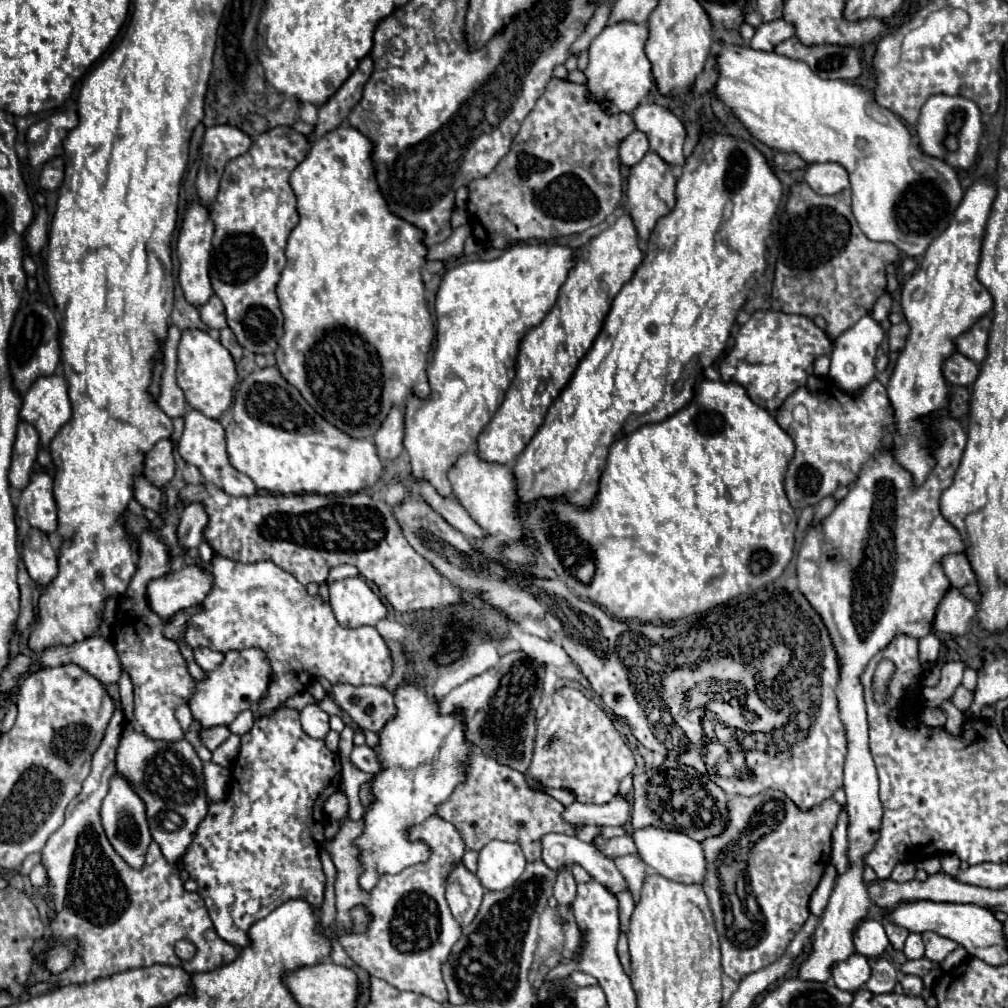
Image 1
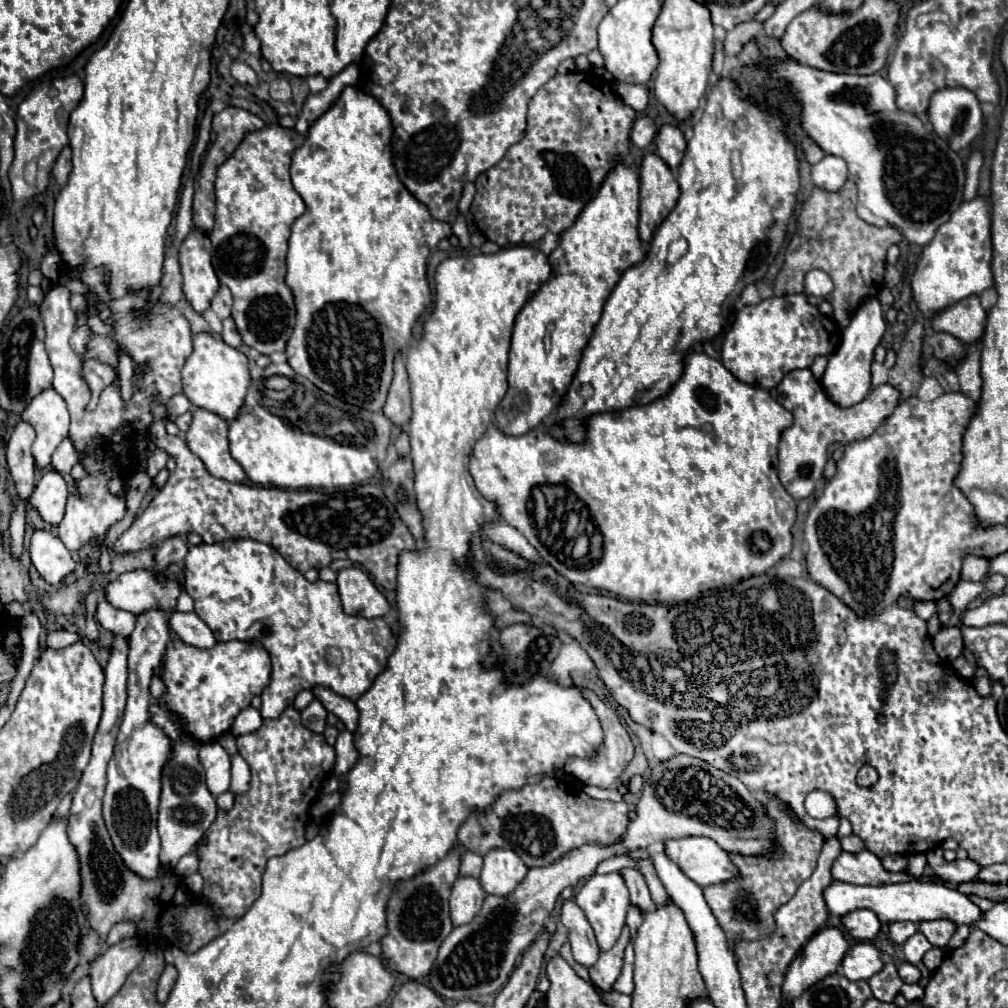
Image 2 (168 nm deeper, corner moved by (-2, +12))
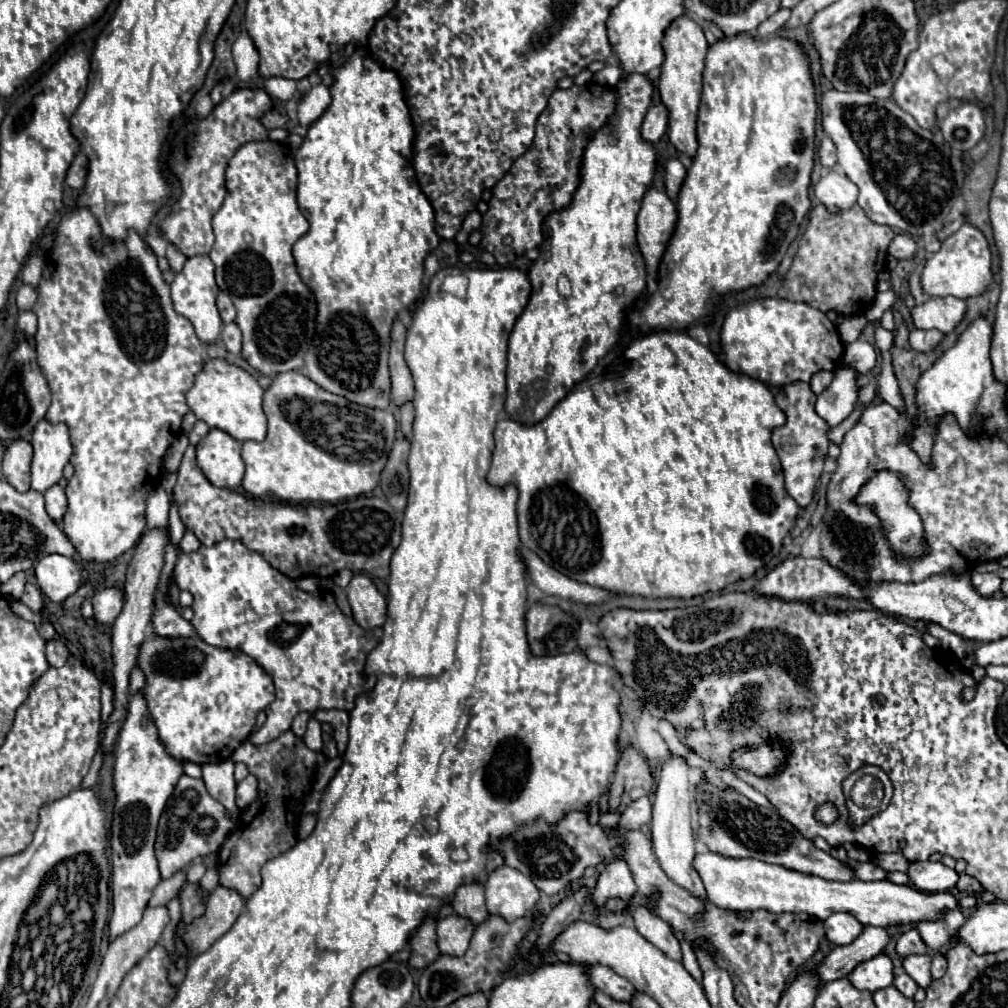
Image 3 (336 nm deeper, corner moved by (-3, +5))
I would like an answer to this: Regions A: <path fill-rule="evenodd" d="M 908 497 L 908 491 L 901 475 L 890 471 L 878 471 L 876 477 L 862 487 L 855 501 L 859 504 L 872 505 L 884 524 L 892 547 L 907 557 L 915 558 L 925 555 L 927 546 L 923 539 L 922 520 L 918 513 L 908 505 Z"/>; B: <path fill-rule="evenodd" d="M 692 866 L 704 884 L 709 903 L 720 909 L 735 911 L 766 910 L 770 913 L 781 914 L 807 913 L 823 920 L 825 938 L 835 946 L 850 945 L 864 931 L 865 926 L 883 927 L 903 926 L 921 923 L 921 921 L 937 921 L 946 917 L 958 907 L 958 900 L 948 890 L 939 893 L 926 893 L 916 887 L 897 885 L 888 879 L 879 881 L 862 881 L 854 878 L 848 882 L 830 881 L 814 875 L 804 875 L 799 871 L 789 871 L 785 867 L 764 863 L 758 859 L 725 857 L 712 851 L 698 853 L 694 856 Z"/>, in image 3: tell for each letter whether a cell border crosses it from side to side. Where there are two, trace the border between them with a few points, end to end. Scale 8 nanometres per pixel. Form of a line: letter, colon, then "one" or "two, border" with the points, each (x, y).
A: one
B: two, border (823, 920), (834, 912), (844, 911), (849, 912), (865, 925)

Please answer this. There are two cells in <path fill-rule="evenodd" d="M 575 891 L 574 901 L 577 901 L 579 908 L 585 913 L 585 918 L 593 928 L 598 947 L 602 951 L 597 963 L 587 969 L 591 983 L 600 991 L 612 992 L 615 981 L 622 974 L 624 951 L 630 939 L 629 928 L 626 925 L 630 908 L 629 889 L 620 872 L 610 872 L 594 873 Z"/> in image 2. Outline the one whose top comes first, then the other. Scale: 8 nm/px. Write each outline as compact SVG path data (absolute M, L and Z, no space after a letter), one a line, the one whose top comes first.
M620 872L594 873L575 891L574 901L577 901L579 908L583 910L585 918L593 928L598 947L602 952L610 950L617 943L626 925L626 917L630 908L630 893L623 876Z
M627 925L623 927L617 943L610 950L602 952L597 963L588 968L588 974L591 983L596 985L597 989L605 992L614 991L613 986L618 976L622 974L624 963L624 951L630 939L630 932Z

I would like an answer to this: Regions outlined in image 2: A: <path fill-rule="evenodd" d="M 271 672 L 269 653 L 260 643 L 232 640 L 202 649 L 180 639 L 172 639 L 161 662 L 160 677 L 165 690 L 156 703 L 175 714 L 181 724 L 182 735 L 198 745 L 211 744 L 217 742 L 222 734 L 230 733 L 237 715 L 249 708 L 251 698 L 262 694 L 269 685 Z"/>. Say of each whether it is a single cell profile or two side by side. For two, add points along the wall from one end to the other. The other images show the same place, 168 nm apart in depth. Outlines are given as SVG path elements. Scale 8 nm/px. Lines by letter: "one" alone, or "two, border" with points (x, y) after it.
A: one

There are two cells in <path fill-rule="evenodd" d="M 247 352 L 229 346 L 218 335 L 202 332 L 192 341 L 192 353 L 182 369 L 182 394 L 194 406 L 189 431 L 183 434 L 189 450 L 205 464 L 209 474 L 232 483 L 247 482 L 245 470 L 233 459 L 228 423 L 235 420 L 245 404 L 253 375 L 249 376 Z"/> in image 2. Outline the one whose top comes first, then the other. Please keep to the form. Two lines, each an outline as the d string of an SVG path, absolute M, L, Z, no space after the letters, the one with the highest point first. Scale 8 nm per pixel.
M202 332L192 341L192 353L182 369L182 394L194 408L202 408L230 423L241 413L253 375L249 376L247 352L229 346L218 335Z
M195 408L189 431L183 434L189 450L205 464L209 474L232 483L247 482L245 470L233 459L228 422L214 412Z

